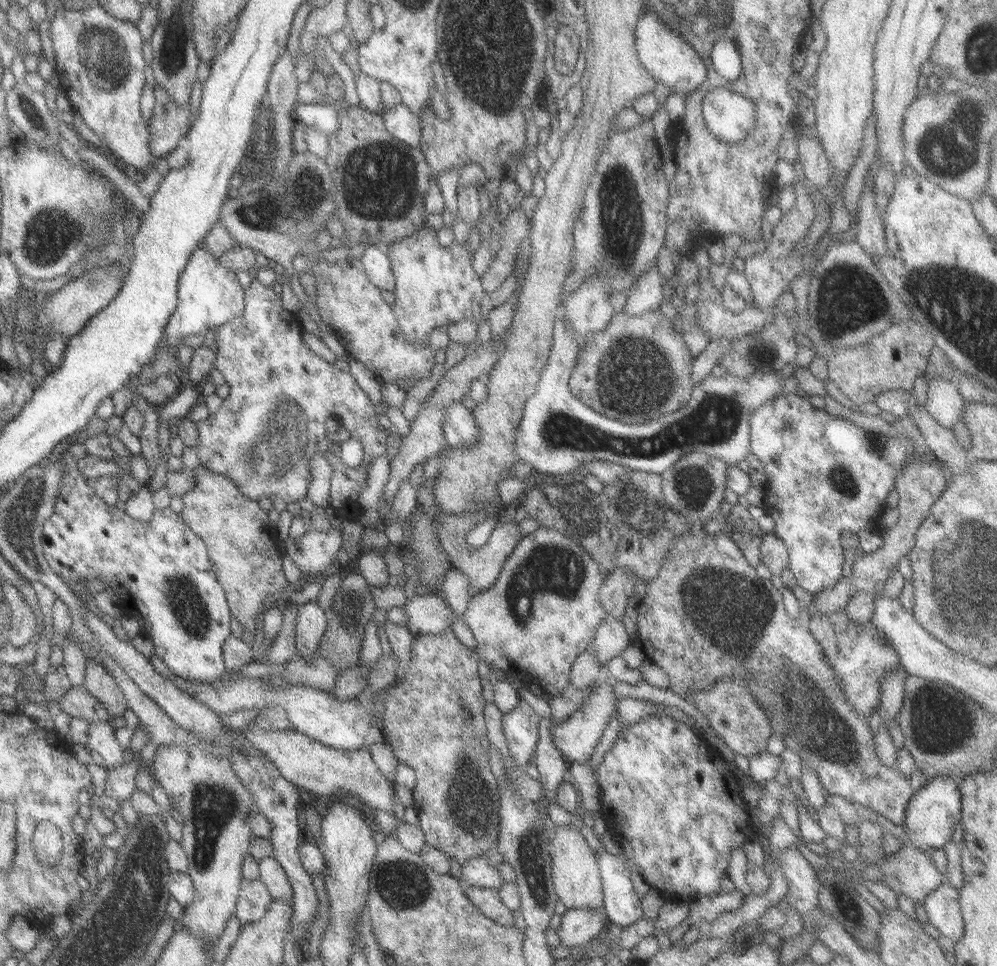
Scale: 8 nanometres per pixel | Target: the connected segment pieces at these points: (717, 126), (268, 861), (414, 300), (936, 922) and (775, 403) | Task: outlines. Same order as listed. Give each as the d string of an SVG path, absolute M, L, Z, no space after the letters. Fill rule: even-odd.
M728 87L707 88L702 112L706 128L726 143L743 141L756 121L755 105Z
M264 858L259 863L259 880L266 886L274 901L292 904L292 888L280 864L273 858Z
M419 229L418 232L389 244L386 250L396 279L393 290L396 299L391 307L402 336L410 344L428 345L434 328L448 327L457 320L472 320L476 325L483 323L487 320L488 313L500 306L517 288L514 268L498 290L490 293L480 290L480 278L472 268L468 244L461 246L455 241L450 246L442 246L433 238L434 231ZM479 293L486 296L486 300L490 300L488 306L476 304Z
M943 882L926 896L924 910L928 915L928 927L935 935L946 936L952 942L963 939L965 924L959 909L959 890Z
M791 393L788 396L777 396L772 402L758 408L749 420L749 427L751 430L749 449L762 463L764 468L763 472L765 473L766 481L768 481L768 492L766 492L764 506L770 518L774 519L775 525L772 533L784 543L786 550L789 552L789 565L787 567L795 576L796 585L808 591L810 594L816 594L820 591L833 588L846 573L843 567L844 555L842 553L843 548L840 545L839 535L842 532L858 533L861 530L873 531L877 529L877 518L881 516L880 510L882 510L884 503L887 502L887 494L893 490L894 478L898 476L898 472L902 470L902 467L905 467L905 464L916 460L918 456L913 448L913 440L910 437L907 439L906 435L892 437L888 433L875 434L866 432L864 428L854 423L853 418L843 420L842 418L831 416L824 409L821 410L812 406L805 397ZM786 421L791 423L790 427L786 427Z

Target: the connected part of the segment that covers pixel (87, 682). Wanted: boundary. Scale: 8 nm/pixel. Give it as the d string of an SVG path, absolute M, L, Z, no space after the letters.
M87 659L82 686L104 705L110 716L123 716L128 709L123 692L102 663Z

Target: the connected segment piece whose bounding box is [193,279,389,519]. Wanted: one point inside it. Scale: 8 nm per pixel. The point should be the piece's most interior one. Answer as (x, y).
(280, 391)

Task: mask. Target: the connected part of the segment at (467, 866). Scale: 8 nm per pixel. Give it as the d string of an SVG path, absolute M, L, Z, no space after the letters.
M483 856L466 860L462 865L462 880L464 888L481 887L498 889L504 884L498 866L489 865Z

